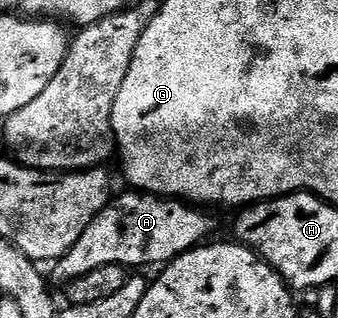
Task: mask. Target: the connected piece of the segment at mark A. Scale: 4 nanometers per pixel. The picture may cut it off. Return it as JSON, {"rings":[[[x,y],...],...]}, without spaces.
{"rings":[[[144,192],[128,193],[118,198],[116,195],[72,248],[52,263],[54,283],[74,282],[79,276],[87,276],[87,272],[95,272],[95,268],[103,268],[103,264],[119,264],[126,268],[160,267],[206,241],[209,218],[204,209],[184,200]]]}

